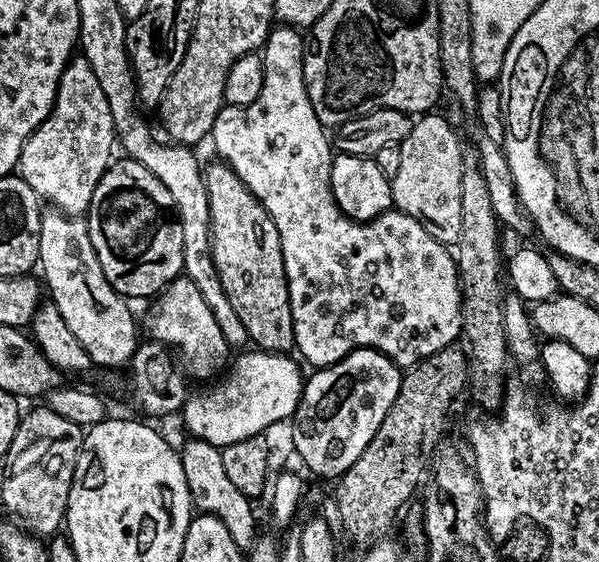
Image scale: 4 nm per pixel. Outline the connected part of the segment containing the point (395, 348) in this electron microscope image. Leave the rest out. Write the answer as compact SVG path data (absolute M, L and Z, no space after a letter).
M277 25L269 33L268 41L262 47L264 60L264 79L262 80L262 92L258 92L258 100L249 106L230 106L225 104L218 112L218 120L214 120L214 128L210 135L210 142L216 145L216 150L222 161L231 168L250 188L250 192L266 208L266 212L274 220L278 228L278 236L282 240L282 252L286 264L286 276L288 277L288 291L290 292L290 308L294 312L308 310L308 362L312 368L323 368L333 366L340 362L351 350L377 350L382 352L395 366L407 368L417 366L426 356L438 352L442 348L453 345L462 334L462 300L460 299L460 274L456 270L456 260L453 251L445 243L434 240L414 216L406 216L402 211L395 208L379 214L374 220L358 223L353 218L348 218L338 208L334 200L334 192L330 184L330 172L332 171L332 159L334 157L334 146L330 141L329 131L318 120L314 108L310 104L310 96L306 92L304 83L304 52L306 49L305 39L300 39L299 29Z

